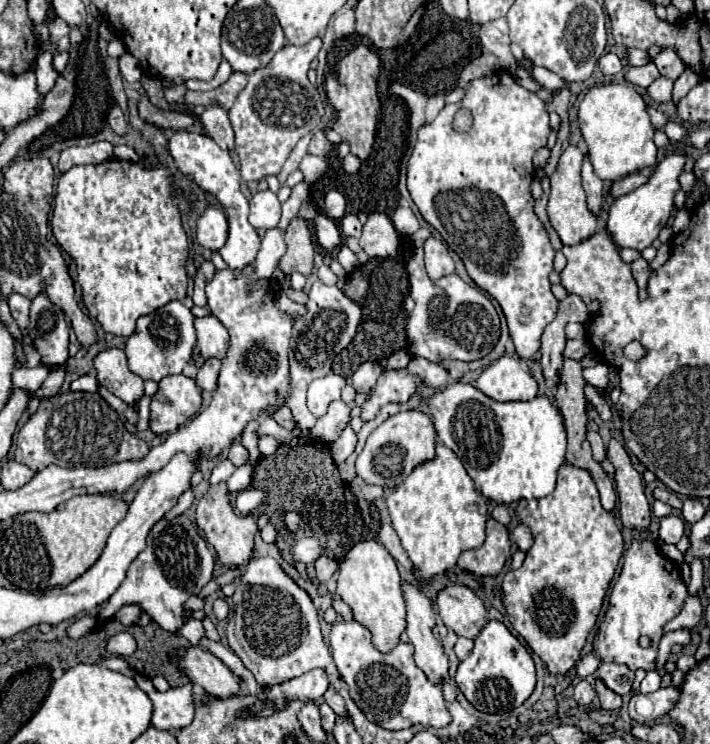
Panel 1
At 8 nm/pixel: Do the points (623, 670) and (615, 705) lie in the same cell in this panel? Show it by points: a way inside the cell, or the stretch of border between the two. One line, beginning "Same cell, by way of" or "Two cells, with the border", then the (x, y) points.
Two cells, with the border (596, 677), (603, 681), (611, 691), (622, 696)

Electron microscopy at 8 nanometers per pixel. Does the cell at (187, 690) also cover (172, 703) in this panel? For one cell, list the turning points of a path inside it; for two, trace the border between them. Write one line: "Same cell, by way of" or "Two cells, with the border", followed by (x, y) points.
Same cell, by way of (180, 697)

